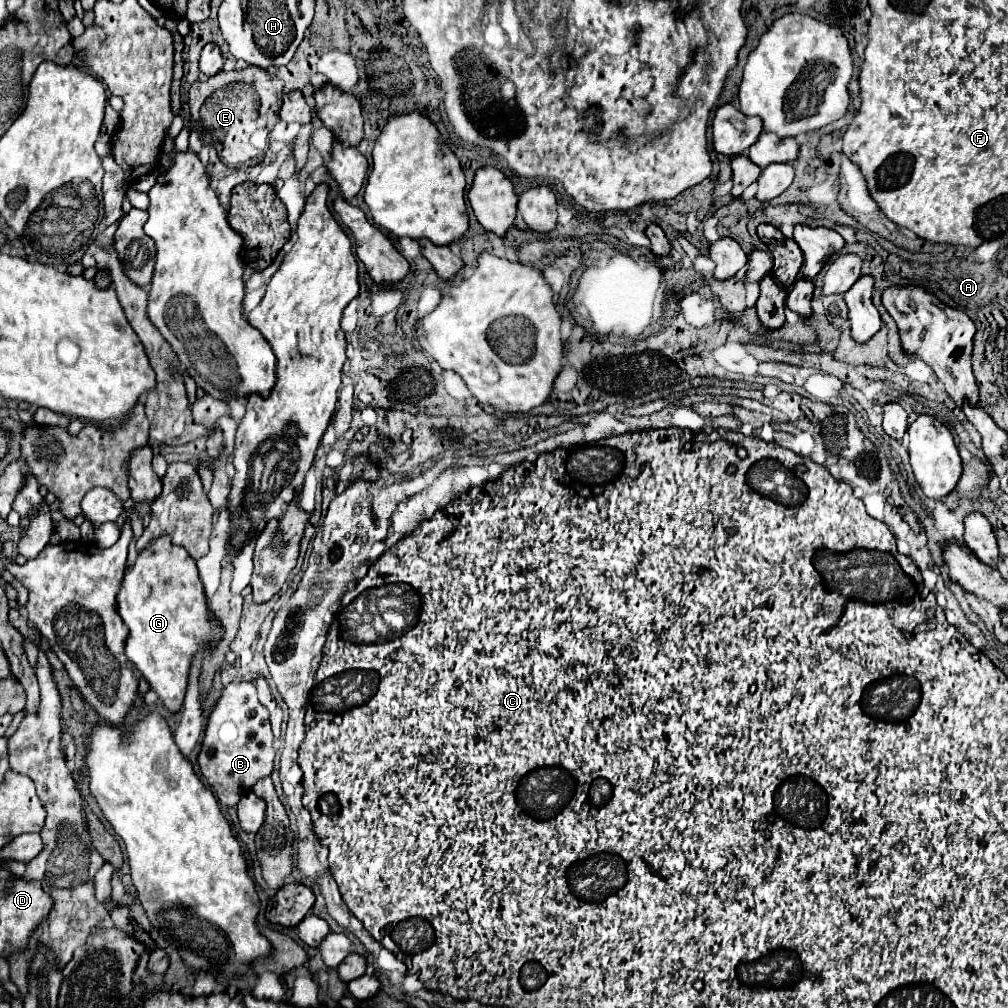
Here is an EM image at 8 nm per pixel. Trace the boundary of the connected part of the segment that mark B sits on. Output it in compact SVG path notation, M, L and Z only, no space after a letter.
M254 682L226 684L218 704L208 718L206 736L198 754L200 770L208 786L216 792L218 802L226 808L236 806L238 800L248 794L258 780L272 774L274 756L276 748L270 728L270 712L258 700Z

